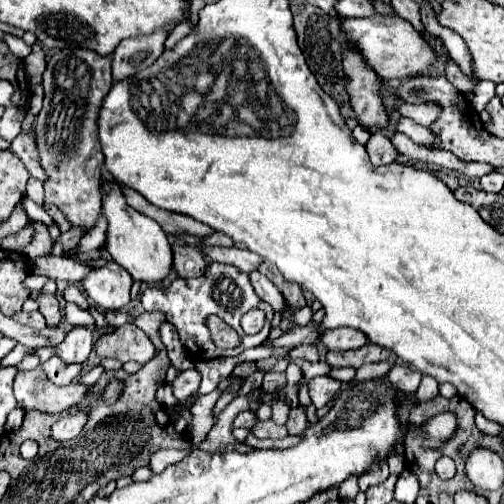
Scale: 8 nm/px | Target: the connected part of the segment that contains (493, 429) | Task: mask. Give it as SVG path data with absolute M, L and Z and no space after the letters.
M478 411L475 415L475 424L477 426L477 428L488 435L498 435L498 433L500 433L500 429L502 429L502 427L500 427L500 425L498 425L498 423L494 423L494 421L490 421L488 419L484 419L484 415L482 413L480 413L480 411Z

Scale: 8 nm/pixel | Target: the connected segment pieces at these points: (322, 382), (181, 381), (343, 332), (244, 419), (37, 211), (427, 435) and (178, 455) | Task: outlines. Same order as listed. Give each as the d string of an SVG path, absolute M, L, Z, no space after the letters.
M314 377L308 381L308 389L310 389L310 397L314 407L324 407L332 395L336 395L336 391L340 389L340 381L332 379L332 377Z
M188 369L188 371L180 371L178 377L174 379L172 383L172 391L174 391L174 397L178 401L184 401L188 399L200 385L200 373L196 369Z
M336 327L326 329L322 333L322 343L332 351L348 351L348 349L360 349L368 343L368 337L352 327Z
M242 411L242 413L238 413L238 417L232 421L232 425L234 425L234 427L246 427L246 429L252 429L256 421L258 421L258 419L256 419L256 415L254 415L252 411Z
M28 197L25 198L25 202L23 200L23 205L28 214L29 219L42 221L45 224L54 223L50 215Z
M442 413L424 425L424 445L438 447L440 441L450 437L454 431L456 431L456 417L452 413Z
M160 449L156 451L156 455L152 455L150 459L150 467L154 473L160 473L164 471L168 465L176 463L176 461L182 461L184 455L188 455L192 449L186 449L186 451L174 451L174 449Z

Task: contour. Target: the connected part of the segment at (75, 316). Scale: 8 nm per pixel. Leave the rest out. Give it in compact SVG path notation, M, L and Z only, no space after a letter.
M66 303L64 307L64 319L73 326L95 326L94 319L87 310L80 309L74 303Z

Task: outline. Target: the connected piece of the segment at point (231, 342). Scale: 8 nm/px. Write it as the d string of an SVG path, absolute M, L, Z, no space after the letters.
M216 315L208 317L206 325L212 333L212 341L214 341L216 347L238 347L240 345L238 333L232 331L232 327L228 323L220 321L220 317L216 317Z

